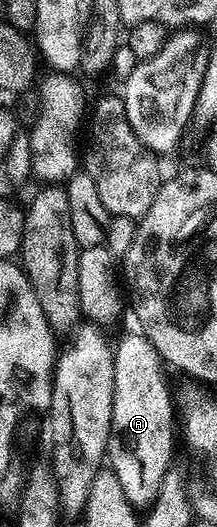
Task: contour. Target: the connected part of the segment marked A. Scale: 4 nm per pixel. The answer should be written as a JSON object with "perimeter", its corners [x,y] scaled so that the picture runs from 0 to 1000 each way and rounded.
{"perimeter":[[[622,630],[558,639],[548,655],[535,651],[521,660],[521,778],[488,871],[558,913],[576,945],[594,945],[631,968],[673,968],[783,898],[770,894],[788,888],[806,835],[816,843],[816,778],[797,769],[797,744],[770,738],[751,717],[751,685],[677,639]]]}

